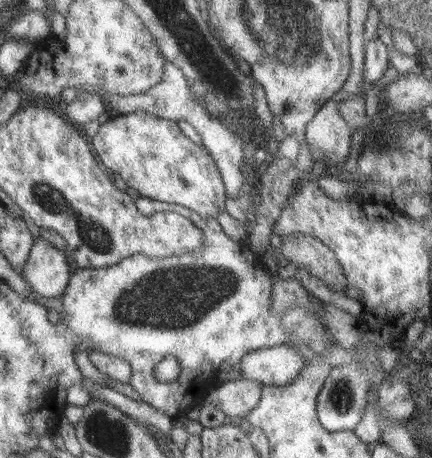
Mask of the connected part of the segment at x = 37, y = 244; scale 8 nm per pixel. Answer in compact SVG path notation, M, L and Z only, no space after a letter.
M42 236L34 238L22 278L33 292L46 298L63 296L70 280L70 264L62 250L54 248Z

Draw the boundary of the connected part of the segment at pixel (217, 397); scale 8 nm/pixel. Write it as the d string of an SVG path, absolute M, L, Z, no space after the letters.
M244 377L224 381L209 392L204 403L218 406L228 419L244 418L260 403L264 388L260 382Z

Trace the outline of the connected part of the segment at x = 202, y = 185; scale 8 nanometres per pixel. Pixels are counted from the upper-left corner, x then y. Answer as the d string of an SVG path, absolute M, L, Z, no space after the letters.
M138 111L109 118L90 140L97 158L115 177L120 177L144 198L179 204L204 219L217 219L226 210L225 187L208 149L188 138L177 121Z

